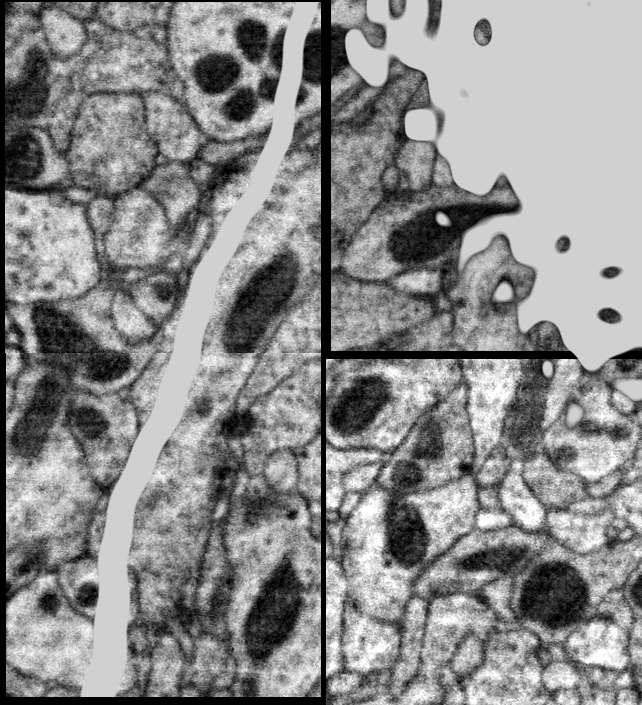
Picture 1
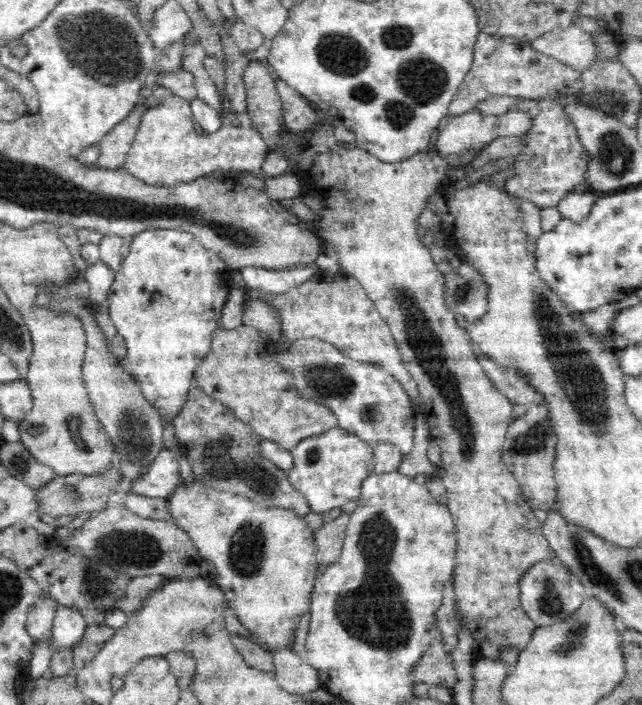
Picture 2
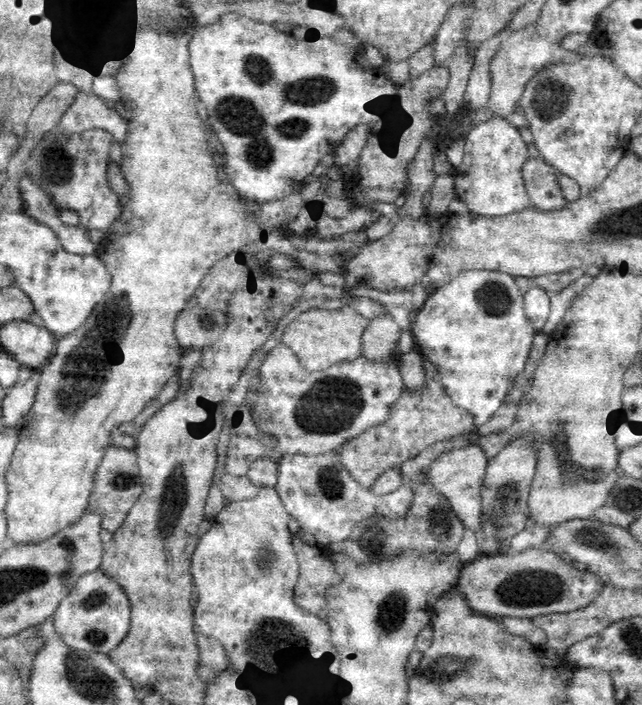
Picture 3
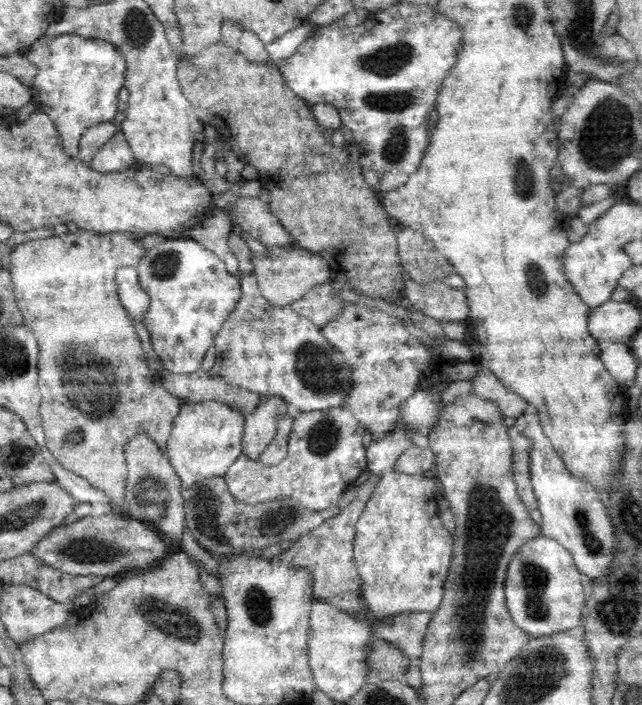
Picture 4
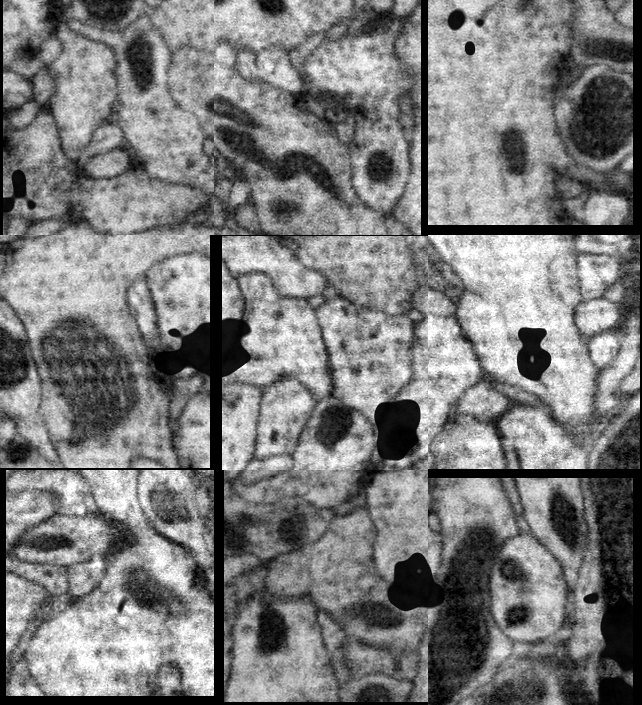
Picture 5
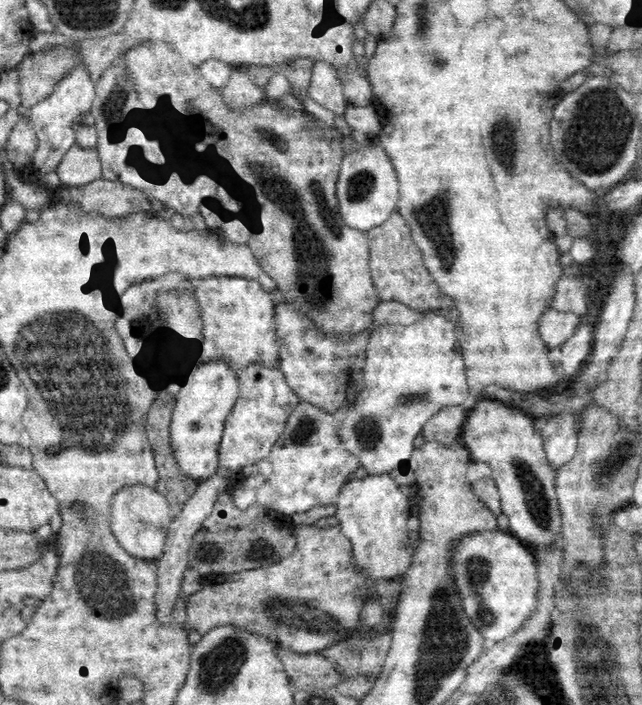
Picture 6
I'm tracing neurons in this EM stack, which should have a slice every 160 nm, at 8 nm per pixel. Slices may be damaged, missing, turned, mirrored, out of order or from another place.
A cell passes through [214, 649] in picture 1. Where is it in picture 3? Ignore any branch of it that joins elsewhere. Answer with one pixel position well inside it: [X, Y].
[227, 694]

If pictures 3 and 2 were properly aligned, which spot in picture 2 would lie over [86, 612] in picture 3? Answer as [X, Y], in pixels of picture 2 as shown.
[556, 590]

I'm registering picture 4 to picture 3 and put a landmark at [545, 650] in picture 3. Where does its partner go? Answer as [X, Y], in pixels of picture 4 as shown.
[96, 610]

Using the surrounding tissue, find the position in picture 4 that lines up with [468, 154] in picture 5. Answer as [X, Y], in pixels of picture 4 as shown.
[477, 165]

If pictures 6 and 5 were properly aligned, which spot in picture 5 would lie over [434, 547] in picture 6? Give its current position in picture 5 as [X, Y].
[451, 546]

